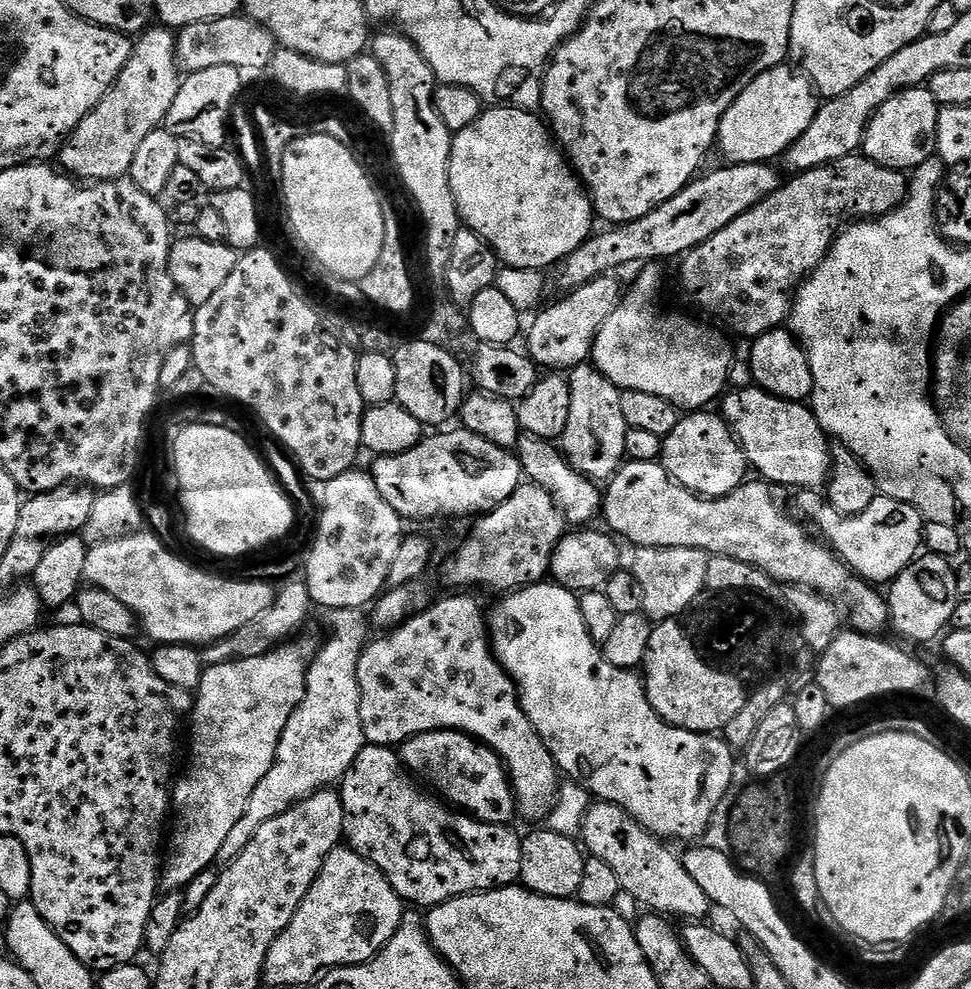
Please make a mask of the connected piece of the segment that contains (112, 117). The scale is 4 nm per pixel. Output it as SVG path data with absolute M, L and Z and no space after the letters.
M163 26L149 27L133 43L130 58L126 62L122 74L118 74L118 78L106 94L106 98L102 98L102 102L98 102L98 106L94 106L94 110L90 110L90 114L86 114L86 118L82 118L82 122L61 147L58 153L58 161L60 160L61 164L59 167L65 173L84 182L118 180L127 177L130 162L134 162L134 154L138 150L139 144L145 140L146 134L150 134L150 130L163 125L170 106L174 106L174 94L178 94L181 79L182 69L176 63L175 35Z

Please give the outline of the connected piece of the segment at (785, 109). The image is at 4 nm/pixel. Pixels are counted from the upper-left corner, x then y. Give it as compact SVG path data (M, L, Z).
M783 63L777 68L758 74L758 78L754 78L754 82L750 82L750 86L746 86L746 90L738 94L738 98L734 98L730 110L726 110L726 114L720 120L718 152L720 148L728 164L763 164L775 161L783 157L789 146L798 142L802 134L806 134L806 126L814 122L818 107L818 93L803 71L795 72L794 69L788 67L787 63Z

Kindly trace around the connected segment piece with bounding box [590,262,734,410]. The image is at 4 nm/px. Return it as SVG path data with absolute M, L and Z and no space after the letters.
M648 262L643 265L644 268L640 272L640 277L632 284L632 292L625 291L623 293L620 305L610 314L610 318L606 318L606 322L602 322L602 330L598 330L596 341L592 347L591 363L599 372L610 382L614 382L616 387L621 390L643 390L646 394L658 394L658 398L666 398L666 402L670 402L673 406L681 410L704 410L712 403L719 401L725 395L728 388L728 375L730 374L730 366L734 359L732 353L732 344L727 340L729 337L725 335L719 327L713 326L711 323L699 324L696 320L691 320L688 316L683 316L680 312L659 312L656 309L656 295L660 292L660 287L664 284L664 272L659 263Z

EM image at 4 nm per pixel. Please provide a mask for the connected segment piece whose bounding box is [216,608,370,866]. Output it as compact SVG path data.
M333 608L327 616L329 626L333 628L332 637L322 644L308 668L308 693L302 698L298 710L294 710L290 722L286 722L276 760L266 778L258 782L258 790L250 794L246 814L238 818L222 850L218 850L217 865L227 866L236 860L238 854L250 846L250 838L254 838L254 834L258 834L260 827L270 822L270 818L278 818L278 814L290 810L310 794L343 781L364 749L366 741L360 713L358 662L370 643L370 620L358 608Z

